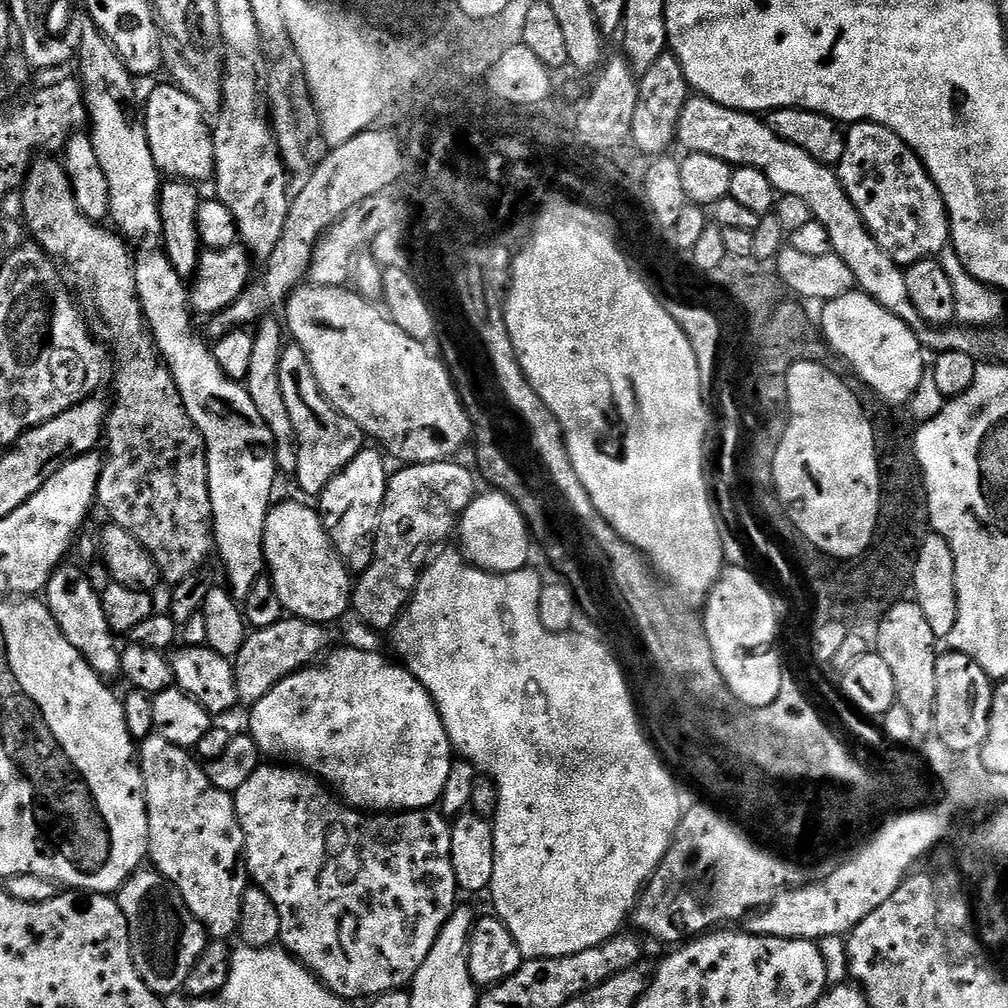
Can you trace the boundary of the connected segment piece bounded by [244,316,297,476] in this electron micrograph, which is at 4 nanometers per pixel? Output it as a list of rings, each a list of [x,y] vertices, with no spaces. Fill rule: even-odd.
[[[266,316],[255,327],[253,333],[254,349],[250,356],[250,369],[247,371],[244,385],[250,398],[254,401],[254,406],[257,407],[258,414],[262,417],[262,422],[265,422],[274,435],[277,469],[290,476],[297,470],[296,435],[294,434],[294,426],[291,425],[286,400],[282,397],[281,379],[278,377],[278,366],[284,349],[284,341],[282,342],[284,328],[279,319],[277,319],[278,321],[274,319],[276,318]]]

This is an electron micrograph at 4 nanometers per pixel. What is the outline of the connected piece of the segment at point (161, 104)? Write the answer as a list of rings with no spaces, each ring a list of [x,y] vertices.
[[[160,84],[148,96],[148,101],[144,104],[144,125],[142,131],[150,142],[150,154],[154,158],[157,168],[165,177],[189,182],[201,182],[200,180],[211,181],[216,171],[214,162],[214,146],[212,145],[212,133],[210,124],[206,119],[206,113],[196,101],[195,95],[191,91],[183,92],[180,88],[175,88],[172,84]]]

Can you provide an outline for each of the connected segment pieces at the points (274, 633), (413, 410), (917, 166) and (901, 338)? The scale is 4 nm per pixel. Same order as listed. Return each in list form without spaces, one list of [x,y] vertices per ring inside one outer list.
[[[285,618],[274,622],[274,626],[249,631],[242,650],[238,650],[234,658],[237,701],[245,706],[256,704],[291,672],[300,672],[303,668],[315,665],[325,655],[328,636],[324,632],[327,631],[319,624],[295,618]]]
[[[304,282],[289,293],[282,314],[287,335],[292,335],[294,343],[303,350],[306,358],[310,358],[310,370],[314,370],[314,378],[318,378],[324,397],[346,414],[350,422],[358,422],[365,437],[381,440],[389,457],[397,456],[404,466],[433,464],[459,457],[456,455],[467,444],[469,447],[474,436],[472,423],[443,359],[433,349],[432,353],[425,341],[410,338],[410,334],[406,334],[406,330],[396,325],[377,305],[348,286]]]
[[[867,122],[851,125],[844,138],[844,153],[834,171],[840,179],[842,190],[846,190],[862,222],[872,233],[874,242],[878,242],[878,246],[882,246],[882,250],[886,250],[896,264],[907,266],[931,260],[939,257],[942,249],[949,247],[952,231],[942,194],[925,170],[924,163],[914,154],[914,150],[910,150],[910,146],[906,146],[906,142],[902,142],[902,138],[898,138],[898,134],[894,134],[894,130]]]
[[[859,290],[835,296],[823,308],[818,324],[828,347],[884,399],[881,401],[892,406],[907,405],[926,369],[925,349],[921,348],[910,326]]]

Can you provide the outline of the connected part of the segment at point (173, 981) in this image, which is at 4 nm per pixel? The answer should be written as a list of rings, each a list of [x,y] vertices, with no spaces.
[[[148,866],[135,872],[115,893],[114,899],[128,923],[134,966],[142,982],[161,998],[177,995],[186,978],[190,978],[194,962],[198,962],[202,950],[208,945],[210,937],[202,922],[194,918],[176,887],[162,873]]]

